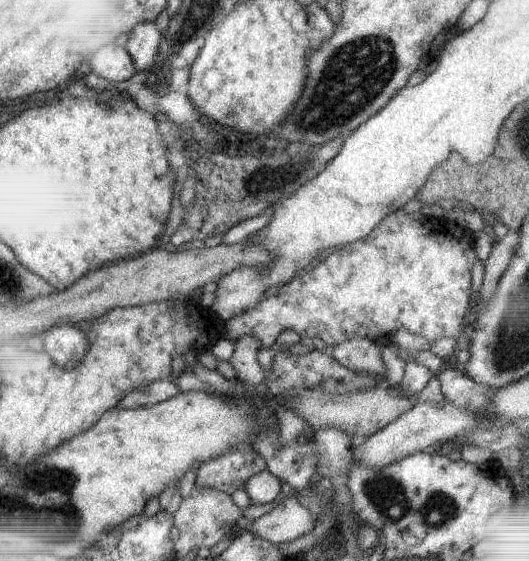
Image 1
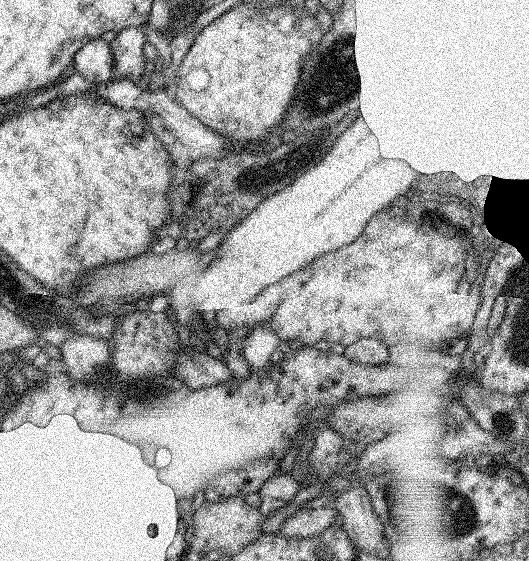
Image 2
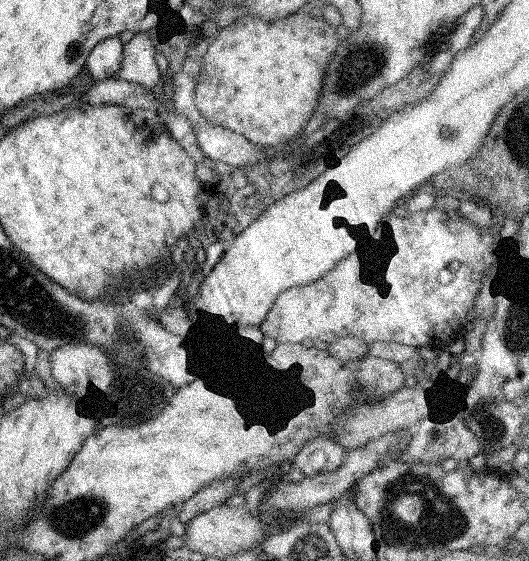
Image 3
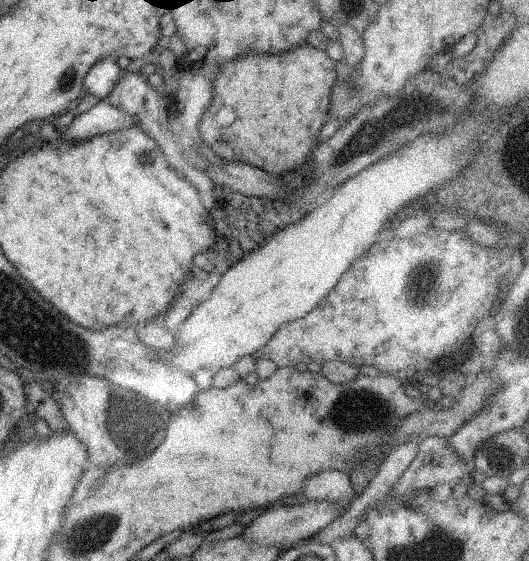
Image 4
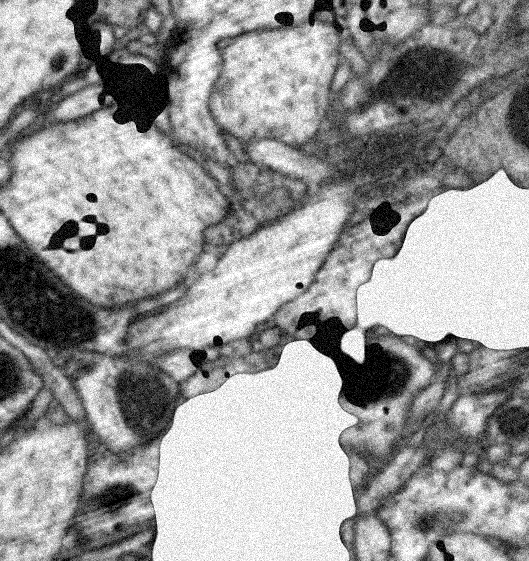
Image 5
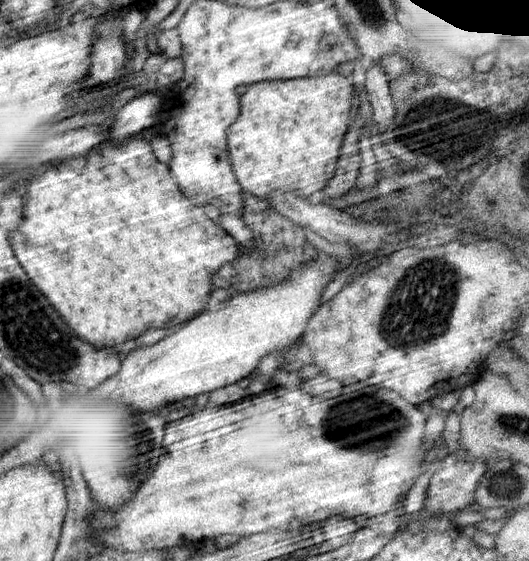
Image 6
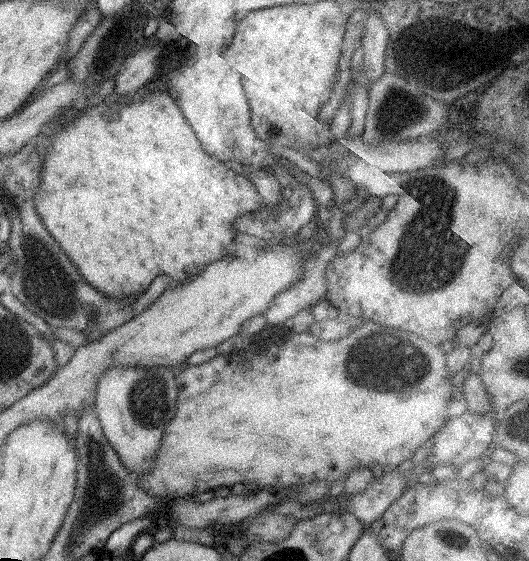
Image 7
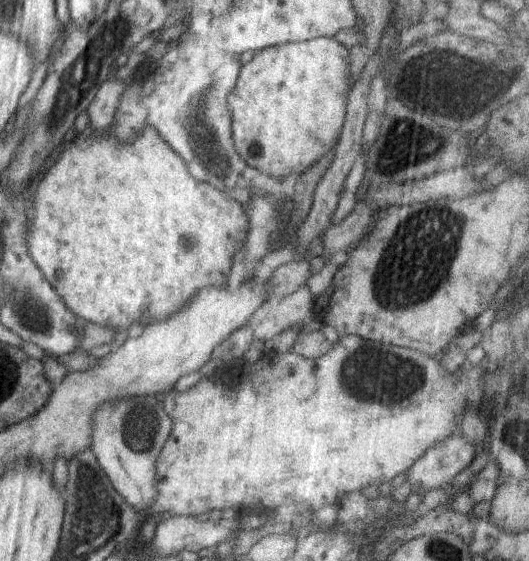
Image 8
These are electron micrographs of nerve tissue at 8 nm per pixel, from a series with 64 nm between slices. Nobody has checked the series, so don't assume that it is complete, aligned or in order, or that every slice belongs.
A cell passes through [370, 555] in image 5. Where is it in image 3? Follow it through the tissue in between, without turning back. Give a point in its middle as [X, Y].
[353, 532]

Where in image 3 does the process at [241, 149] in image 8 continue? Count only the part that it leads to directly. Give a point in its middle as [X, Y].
[262, 79]

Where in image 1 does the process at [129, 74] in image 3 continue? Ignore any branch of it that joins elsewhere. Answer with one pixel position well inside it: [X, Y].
[143, 44]

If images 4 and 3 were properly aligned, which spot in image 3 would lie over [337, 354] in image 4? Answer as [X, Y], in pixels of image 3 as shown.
[338, 330]

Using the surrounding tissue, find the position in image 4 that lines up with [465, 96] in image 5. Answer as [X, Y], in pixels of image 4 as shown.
[463, 133]

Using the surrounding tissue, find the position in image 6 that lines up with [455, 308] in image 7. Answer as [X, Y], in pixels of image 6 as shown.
[440, 366]

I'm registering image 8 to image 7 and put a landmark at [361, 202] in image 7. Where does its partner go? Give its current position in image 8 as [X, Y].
[344, 218]

